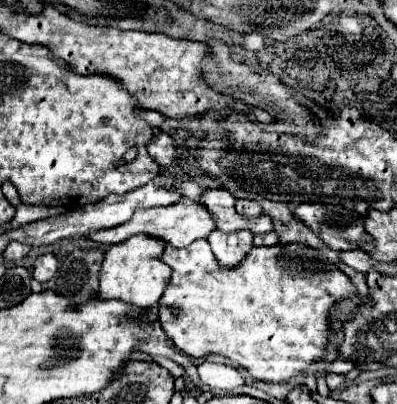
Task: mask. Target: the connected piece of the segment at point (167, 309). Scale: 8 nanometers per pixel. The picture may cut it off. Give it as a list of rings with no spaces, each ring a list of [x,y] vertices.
[[[198,239],[194,243],[190,243],[188,247],[182,247],[182,249],[176,249],[172,245],[164,245],[164,251],[160,255],[160,259],[172,267],[172,277],[170,277],[170,283],[164,291],[164,295],[160,297],[158,301],[158,321],[166,333],[166,337],[174,343],[174,347],[190,357],[204,357],[204,355],[224,355],[224,357],[230,357],[234,359],[236,363],[240,363],[254,379],[262,379],[262,381],[270,381],[270,383],[280,383],[280,381],[288,381],[296,375],[302,375],[302,371],[316,363],[322,353],[324,353],[324,347],[326,347],[326,341],[328,341],[328,335],[330,335],[330,325],[328,325],[328,311],[332,309],[334,303],[346,299],[346,297],[354,297],[356,295],[356,289],[354,285],[350,283],[350,279],[334,265],[328,265],[328,263],[322,263],[320,259],[316,259],[316,251],[314,249],[308,249],[304,245],[274,245],[274,247],[252,247],[250,253],[234,267],[222,267],[216,257],[212,255],[210,251],[210,245],[206,239]]]

